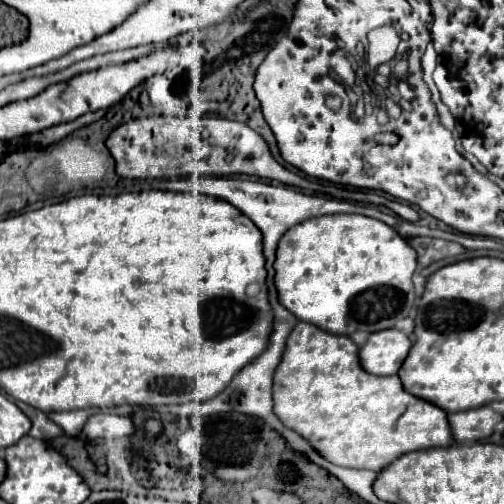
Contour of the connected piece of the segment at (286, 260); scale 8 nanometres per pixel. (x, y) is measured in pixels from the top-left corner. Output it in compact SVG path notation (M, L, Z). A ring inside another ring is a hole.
M325 215L289 229L277 247L275 285L279 301L299 319L329 333L351 335L355 331L383 331L411 315L415 289L411 275L417 269L417 251L393 227L365 215Z

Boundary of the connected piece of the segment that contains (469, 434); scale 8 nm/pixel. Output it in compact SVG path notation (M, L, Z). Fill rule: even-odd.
M491 407L469 409L469 411L449 415L451 431L453 431L453 437L457 443L467 443L467 441L477 441L477 439L489 437L501 419L503 419L503 415L493 411Z

